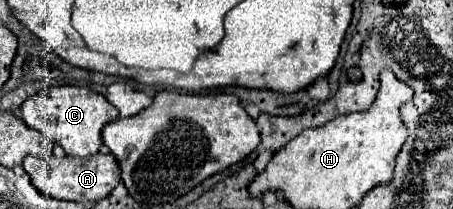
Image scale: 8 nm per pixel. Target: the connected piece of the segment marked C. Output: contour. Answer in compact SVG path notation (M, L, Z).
M50 87L40 95L26 99L20 113L28 127L42 131L72 157L88 157L98 153L104 125L118 119L118 109L108 103L106 97L90 91L88 87Z

